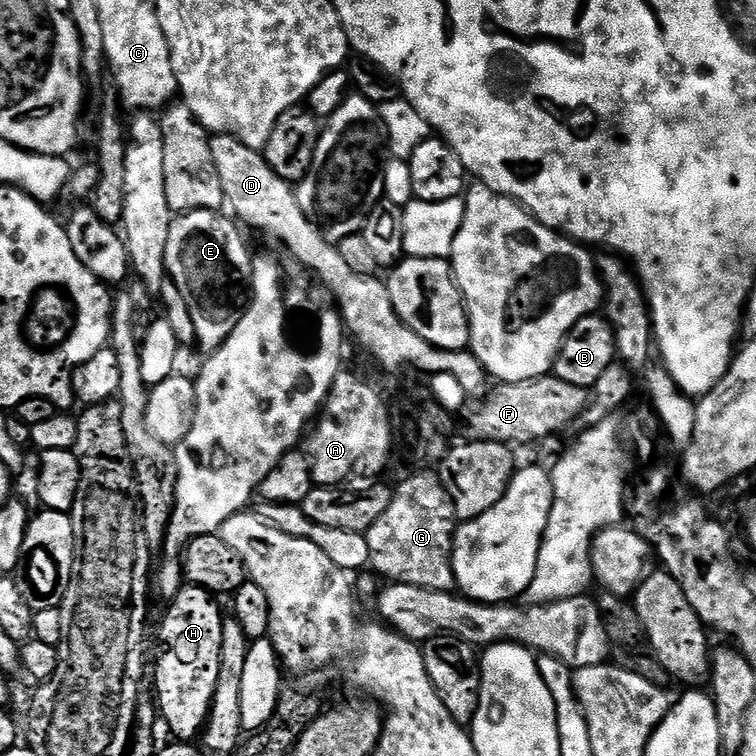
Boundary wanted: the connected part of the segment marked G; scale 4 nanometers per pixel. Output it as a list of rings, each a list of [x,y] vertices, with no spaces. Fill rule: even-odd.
[[[432,470],[420,471],[424,472],[416,472],[400,485],[395,485],[386,514],[382,514],[382,518],[378,518],[366,533],[370,542],[370,568],[373,573],[384,575],[388,582],[451,592],[456,588],[456,574],[452,569],[452,540],[458,527],[456,507],[439,475]]]

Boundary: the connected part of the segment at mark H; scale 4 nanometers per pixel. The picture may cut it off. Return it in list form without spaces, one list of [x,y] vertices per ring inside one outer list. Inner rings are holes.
[[[185,583],[176,599],[167,605],[168,613],[160,624],[160,645],[156,648],[156,696],[154,703],[159,719],[173,732],[180,742],[192,742],[204,731],[208,722],[208,712],[212,709],[214,690],[218,686],[220,669],[220,647],[222,646],[222,626],[225,613],[220,613],[216,605],[217,597],[196,584]]]

